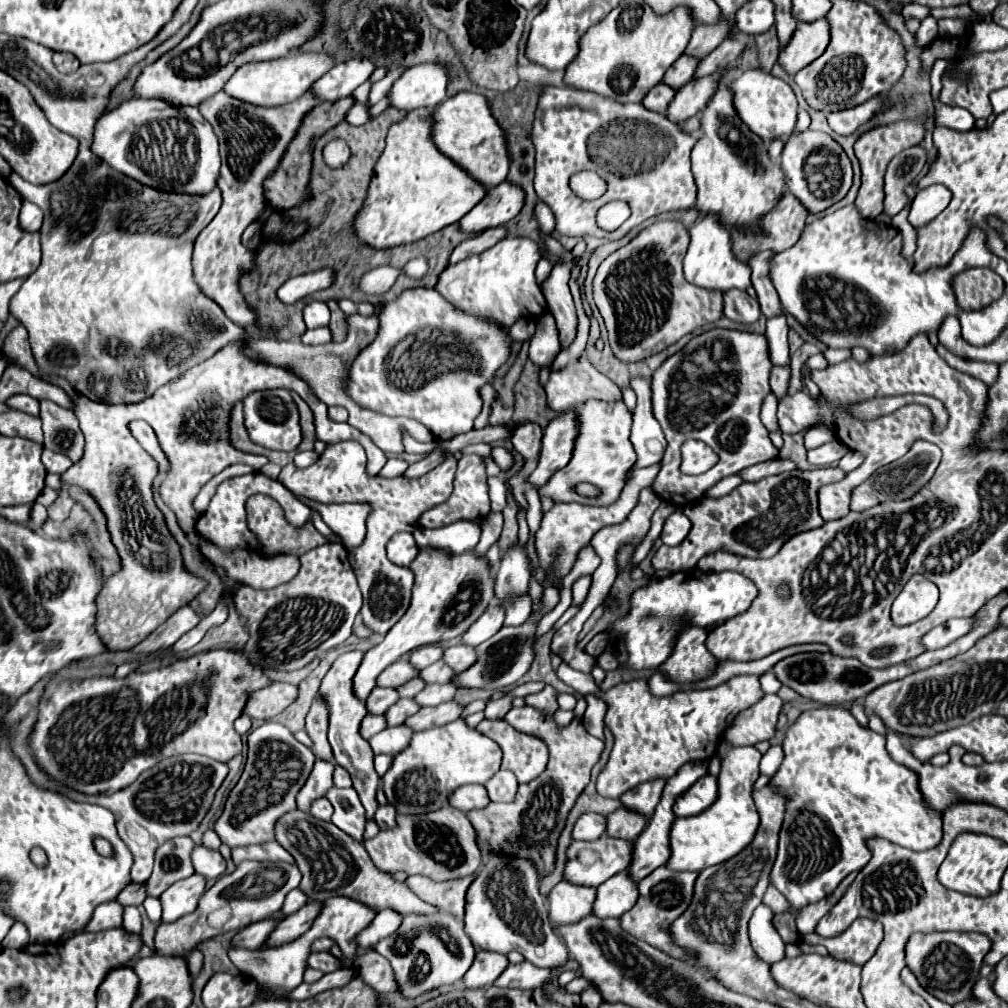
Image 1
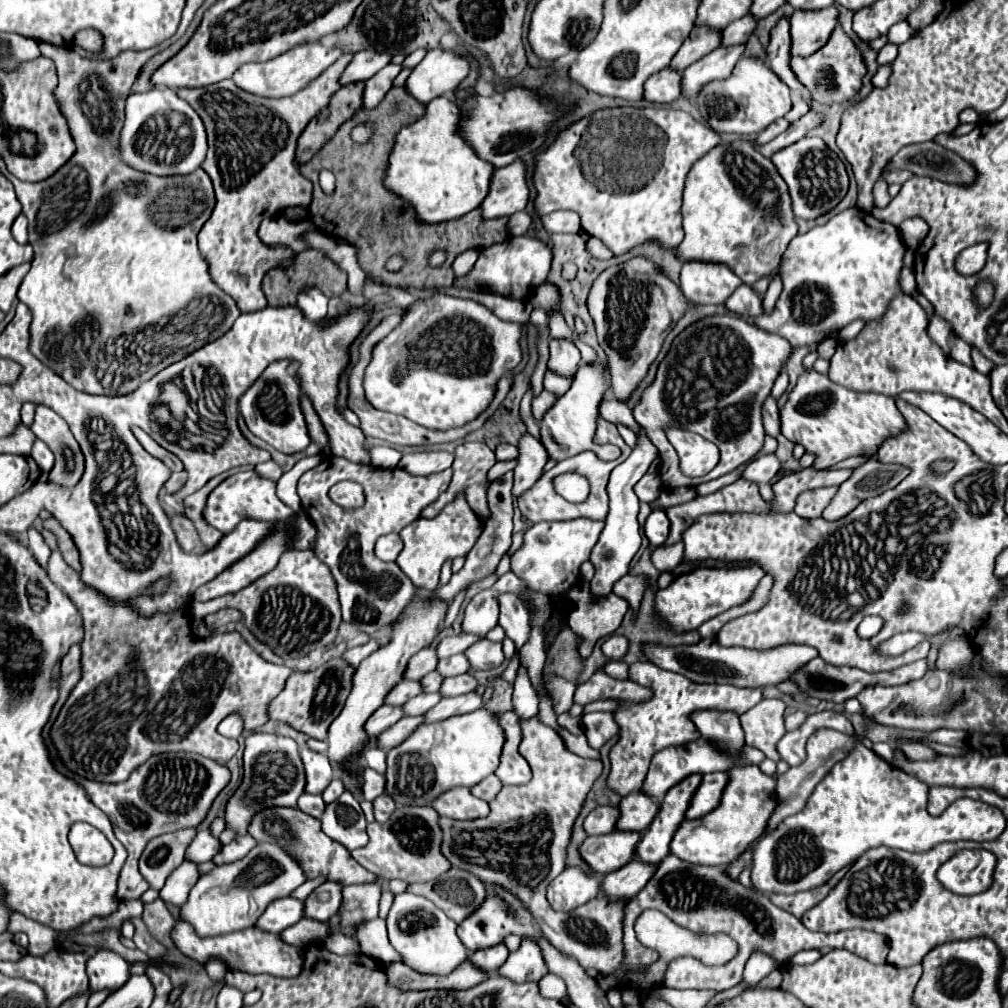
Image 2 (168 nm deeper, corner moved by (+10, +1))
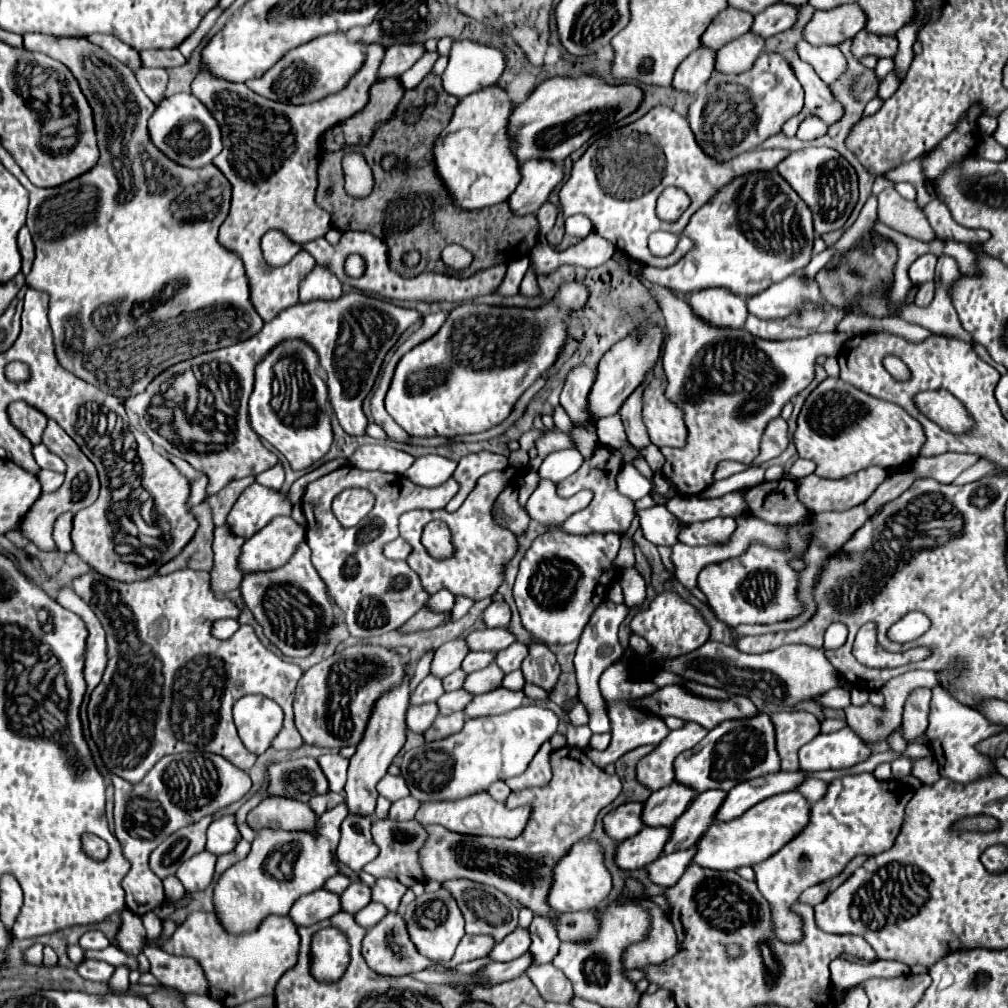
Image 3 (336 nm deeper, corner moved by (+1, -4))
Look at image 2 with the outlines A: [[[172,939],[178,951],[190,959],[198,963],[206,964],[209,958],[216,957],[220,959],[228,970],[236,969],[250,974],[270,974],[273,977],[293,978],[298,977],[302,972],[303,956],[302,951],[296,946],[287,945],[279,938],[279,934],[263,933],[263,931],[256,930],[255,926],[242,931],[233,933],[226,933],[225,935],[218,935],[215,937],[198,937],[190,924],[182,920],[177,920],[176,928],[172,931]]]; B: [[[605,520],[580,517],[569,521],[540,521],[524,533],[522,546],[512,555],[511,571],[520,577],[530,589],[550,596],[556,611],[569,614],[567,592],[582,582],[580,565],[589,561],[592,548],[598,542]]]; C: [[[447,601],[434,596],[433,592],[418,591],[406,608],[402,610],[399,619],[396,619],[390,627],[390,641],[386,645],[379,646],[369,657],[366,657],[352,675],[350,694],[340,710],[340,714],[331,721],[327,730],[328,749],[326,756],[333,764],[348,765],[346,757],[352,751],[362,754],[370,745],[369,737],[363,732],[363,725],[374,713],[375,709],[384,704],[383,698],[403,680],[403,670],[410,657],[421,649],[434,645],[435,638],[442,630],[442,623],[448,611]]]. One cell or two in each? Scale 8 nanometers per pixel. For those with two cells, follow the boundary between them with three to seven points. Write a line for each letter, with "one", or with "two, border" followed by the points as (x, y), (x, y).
A: one
B: one
C: one

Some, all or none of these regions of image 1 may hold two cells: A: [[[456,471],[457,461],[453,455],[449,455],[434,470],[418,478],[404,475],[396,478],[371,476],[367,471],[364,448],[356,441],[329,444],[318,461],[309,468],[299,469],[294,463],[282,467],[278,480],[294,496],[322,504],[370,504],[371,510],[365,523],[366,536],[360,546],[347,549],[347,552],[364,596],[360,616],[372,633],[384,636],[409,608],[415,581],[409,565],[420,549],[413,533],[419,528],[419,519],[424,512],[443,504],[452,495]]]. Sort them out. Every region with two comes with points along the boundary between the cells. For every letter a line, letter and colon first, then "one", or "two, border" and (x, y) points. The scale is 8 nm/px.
A: two, border (412, 533), (406, 530), (398, 531), (385, 545), (386, 556), (393, 563), (408, 567)

